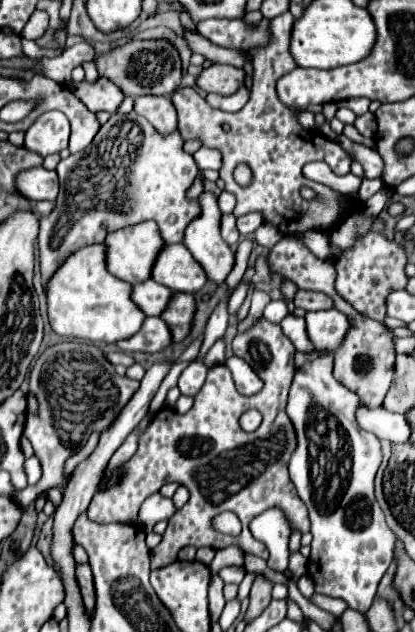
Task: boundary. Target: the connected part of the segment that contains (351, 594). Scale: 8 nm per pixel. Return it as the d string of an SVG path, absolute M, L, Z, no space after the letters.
M323 356L323 358L317 358L313 362L307 362L303 364L303 368L299 368L297 376L293 378L293 384L291 384L291 390L289 390L289 404L287 404L287 414L297 430L297 450L293 452L291 460L289 460L289 476L291 476L291 482L295 484L297 488L297 494L299 498L305 502L307 510L309 510L309 518L311 518L311 534L313 534L313 542L311 542L311 556L309 556L309 562L307 562L307 574L311 576L313 580L313 586L315 586L315 592L317 594L325 594L325 596L331 596L331 598L341 598L349 604L349 608L353 610L359 610L359 612L367 612L369 604L373 604L373 598L375 598L375 592L377 592L377 586L379 586L379 580L381 576L387 572L389 564L393 562L393 542L395 542L395 534L391 532L391 528L387 526L385 522L385 516L383 516L383 510L381 506L377 504L377 498L375 498L375 474L381 466L381 460L383 460L383 450L381 450L381 442L377 440L377 436L373 436L371 432L365 432L359 424L357 424L357 404L359 404L359 398L349 392L343 384L339 384L335 378L333 378L333 356Z

